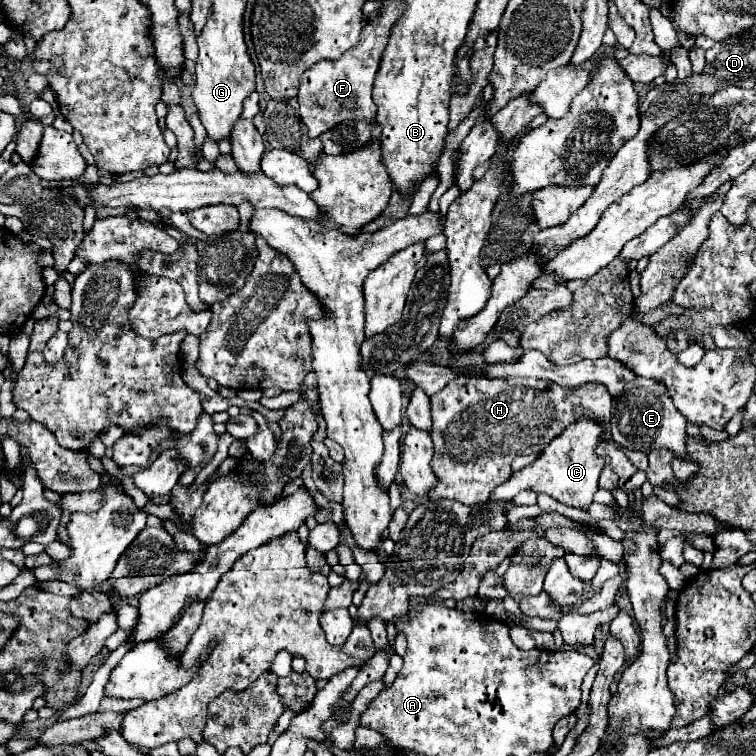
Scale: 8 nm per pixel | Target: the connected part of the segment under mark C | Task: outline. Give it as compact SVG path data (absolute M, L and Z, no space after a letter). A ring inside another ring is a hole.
M581 417L571 423L561 435L549 441L535 463L511 473L511 477L491 491L491 501L511 501L519 491L531 489L537 493L547 493L553 499L571 507L589 507L593 495L597 493L597 481L603 469L603 457L595 453L601 443L603 425L591 417Z

